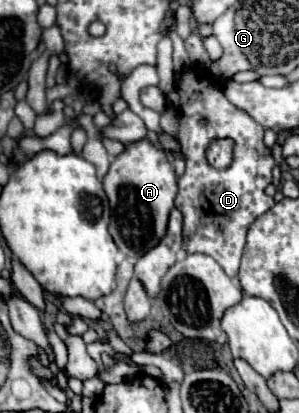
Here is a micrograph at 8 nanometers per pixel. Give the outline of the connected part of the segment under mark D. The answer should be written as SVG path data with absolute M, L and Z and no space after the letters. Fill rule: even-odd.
M192 68L184 70L178 80L178 94L180 94L178 142L182 146L182 152L186 154L186 172L178 180L178 194L176 194L176 208L184 214L184 246L182 248L186 252L200 252L200 254L212 256L224 268L228 276L236 276L250 224L274 206L274 198L266 196L264 192L266 186L272 184L272 166L274 166L272 154L262 142L264 128L256 120L246 116L246 112L238 112L238 108L234 108L226 100L222 88L216 84L216 80L208 72L192 70ZM202 118L206 118L206 126L200 124ZM222 136L230 136L236 142L234 164L230 164L230 168L226 170L214 170L210 168L210 164L206 164L204 152L210 140L222 138Z

